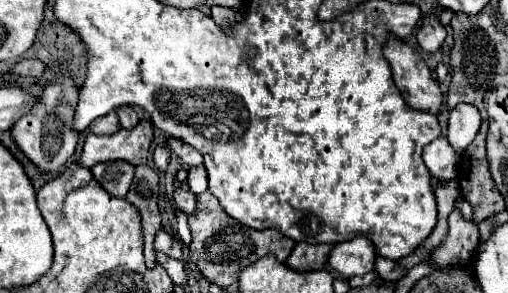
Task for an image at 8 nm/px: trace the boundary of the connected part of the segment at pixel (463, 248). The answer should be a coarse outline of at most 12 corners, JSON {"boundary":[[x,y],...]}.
{"boundary":[[459,208],[447,236],[433,252],[437,268],[469,260],[479,246],[477,224]]}

